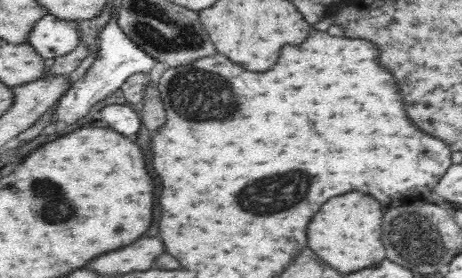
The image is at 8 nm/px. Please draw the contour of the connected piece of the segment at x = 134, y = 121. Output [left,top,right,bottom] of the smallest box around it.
[91,104,141,139]

